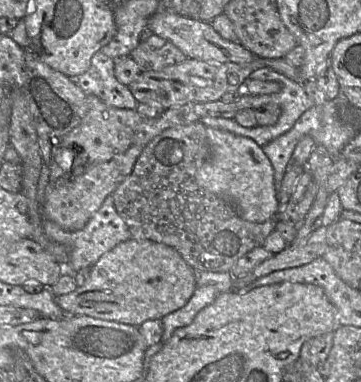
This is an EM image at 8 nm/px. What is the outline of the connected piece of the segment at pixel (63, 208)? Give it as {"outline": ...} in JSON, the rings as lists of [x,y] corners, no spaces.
{"outline":[[[250,94],[243,95],[232,103],[223,102],[222,100],[190,102],[165,109],[160,117],[148,118],[140,115],[137,110],[112,107],[105,104],[95,95],[86,95],[86,113],[81,123],[57,140],[52,162],[45,164],[49,166],[50,175],[41,206],[43,220],[50,220],[67,231],[81,230],[92,215],[101,207],[106,197],[112,195],[118,185],[132,173],[136,160],[142,150],[155,136],[165,129],[189,125],[192,122],[200,121],[206,116],[233,119],[238,112],[244,109],[251,109],[251,97],[252,95]]]}

